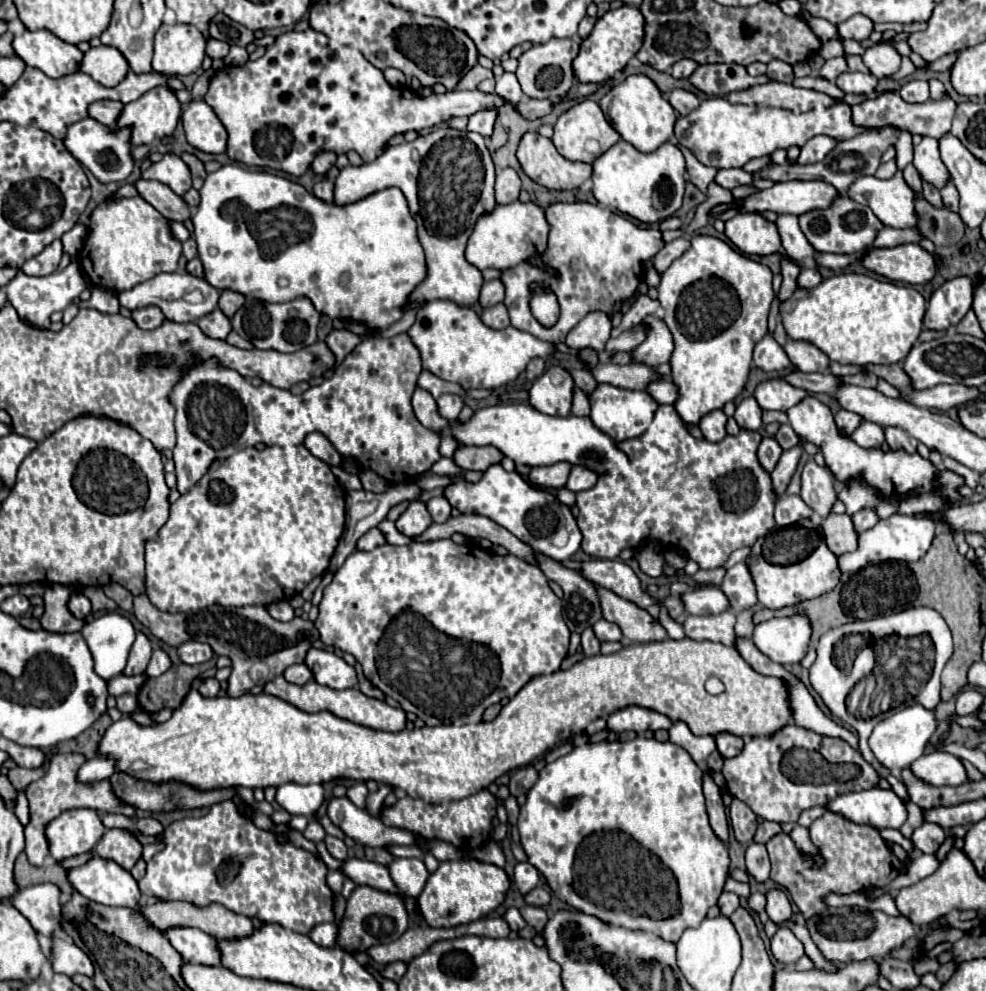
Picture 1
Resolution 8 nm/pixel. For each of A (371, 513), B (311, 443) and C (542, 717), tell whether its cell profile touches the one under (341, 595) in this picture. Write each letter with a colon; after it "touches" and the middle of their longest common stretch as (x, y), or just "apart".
A: touches (344, 560)
B: apart
C: touches (531, 679)

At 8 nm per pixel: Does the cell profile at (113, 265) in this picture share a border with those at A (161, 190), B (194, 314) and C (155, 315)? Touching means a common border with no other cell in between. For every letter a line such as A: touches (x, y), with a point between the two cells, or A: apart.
A: touches (152, 206)
B: touches (147, 279)
C: apart

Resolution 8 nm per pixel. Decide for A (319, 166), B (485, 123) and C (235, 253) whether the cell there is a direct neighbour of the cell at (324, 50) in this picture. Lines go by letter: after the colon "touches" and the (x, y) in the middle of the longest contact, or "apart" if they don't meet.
A: touches (316, 155)
B: touches (483, 109)
C: touches (247, 166)

